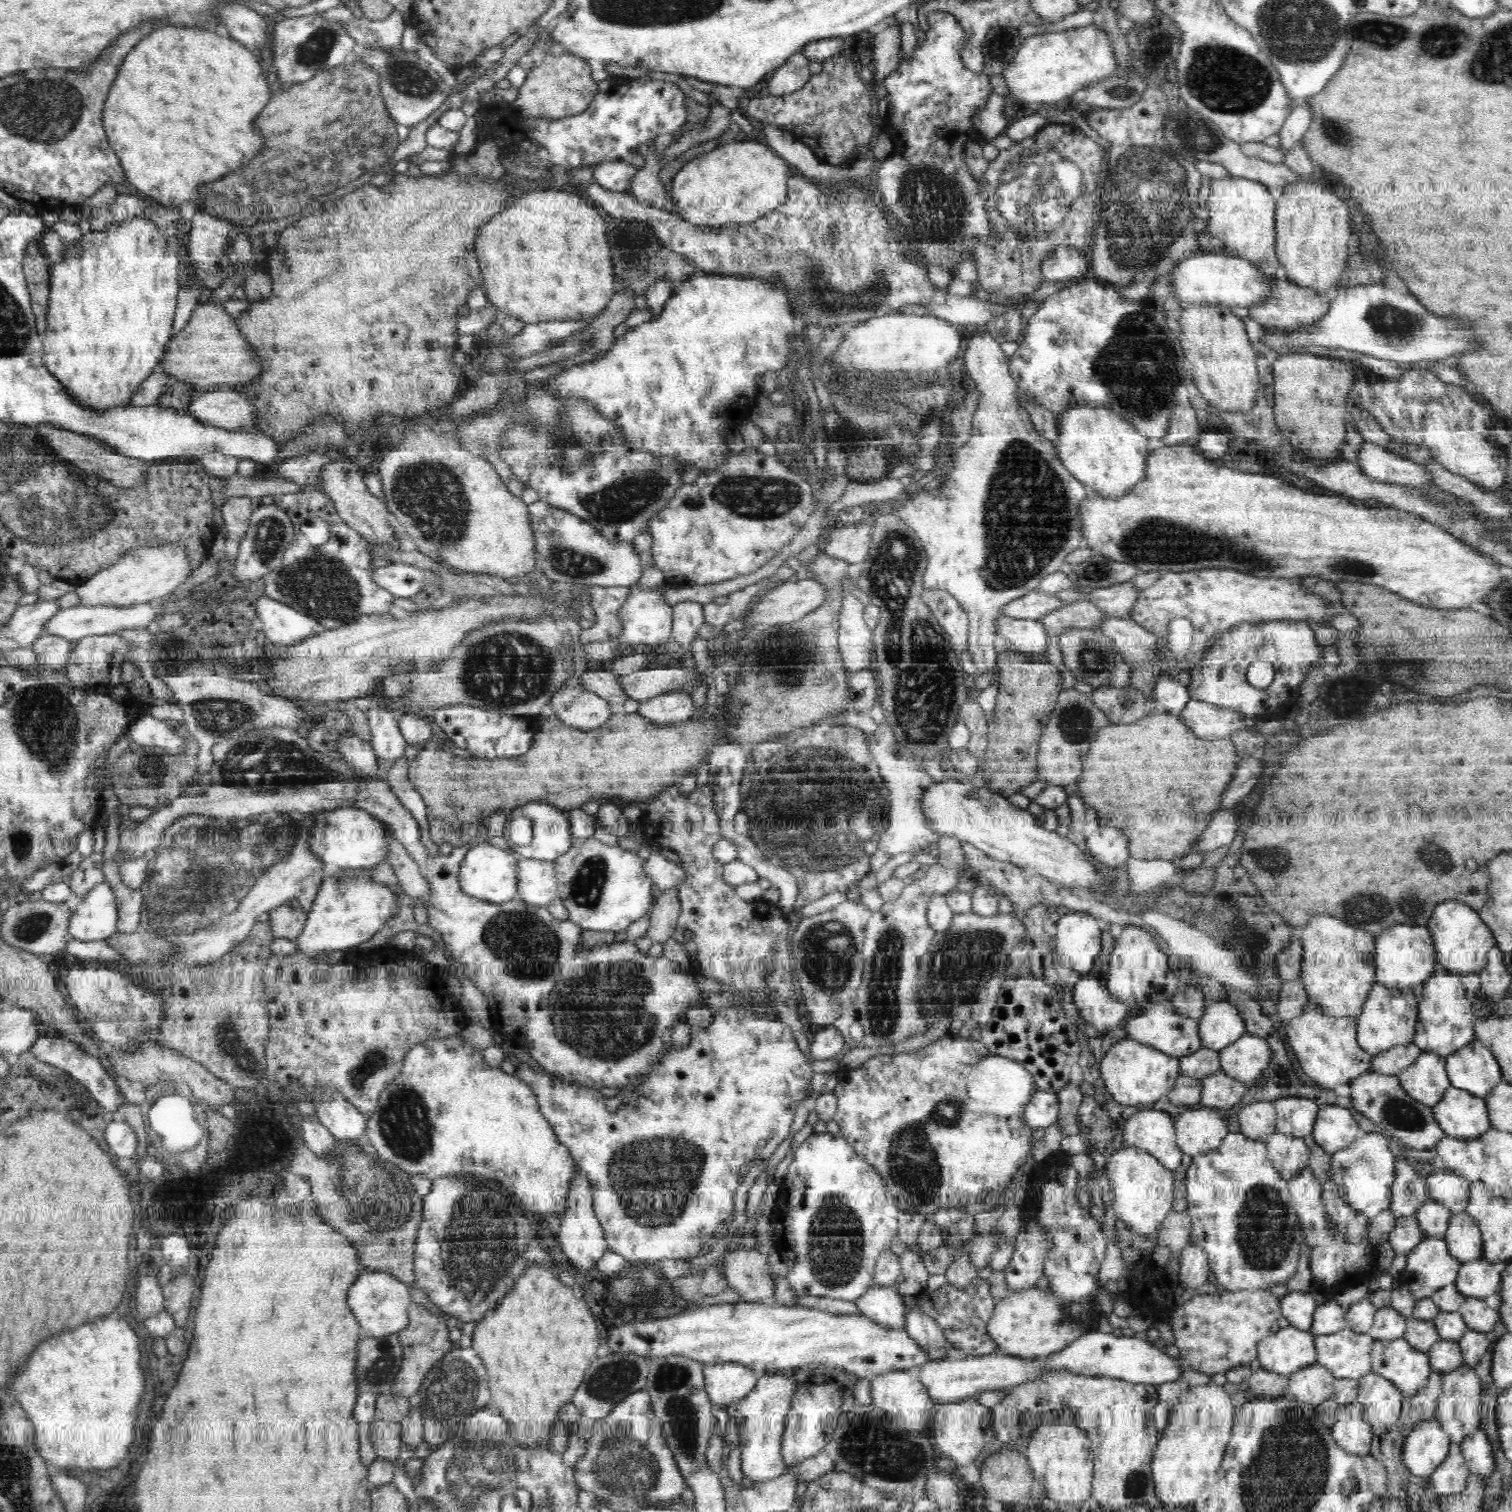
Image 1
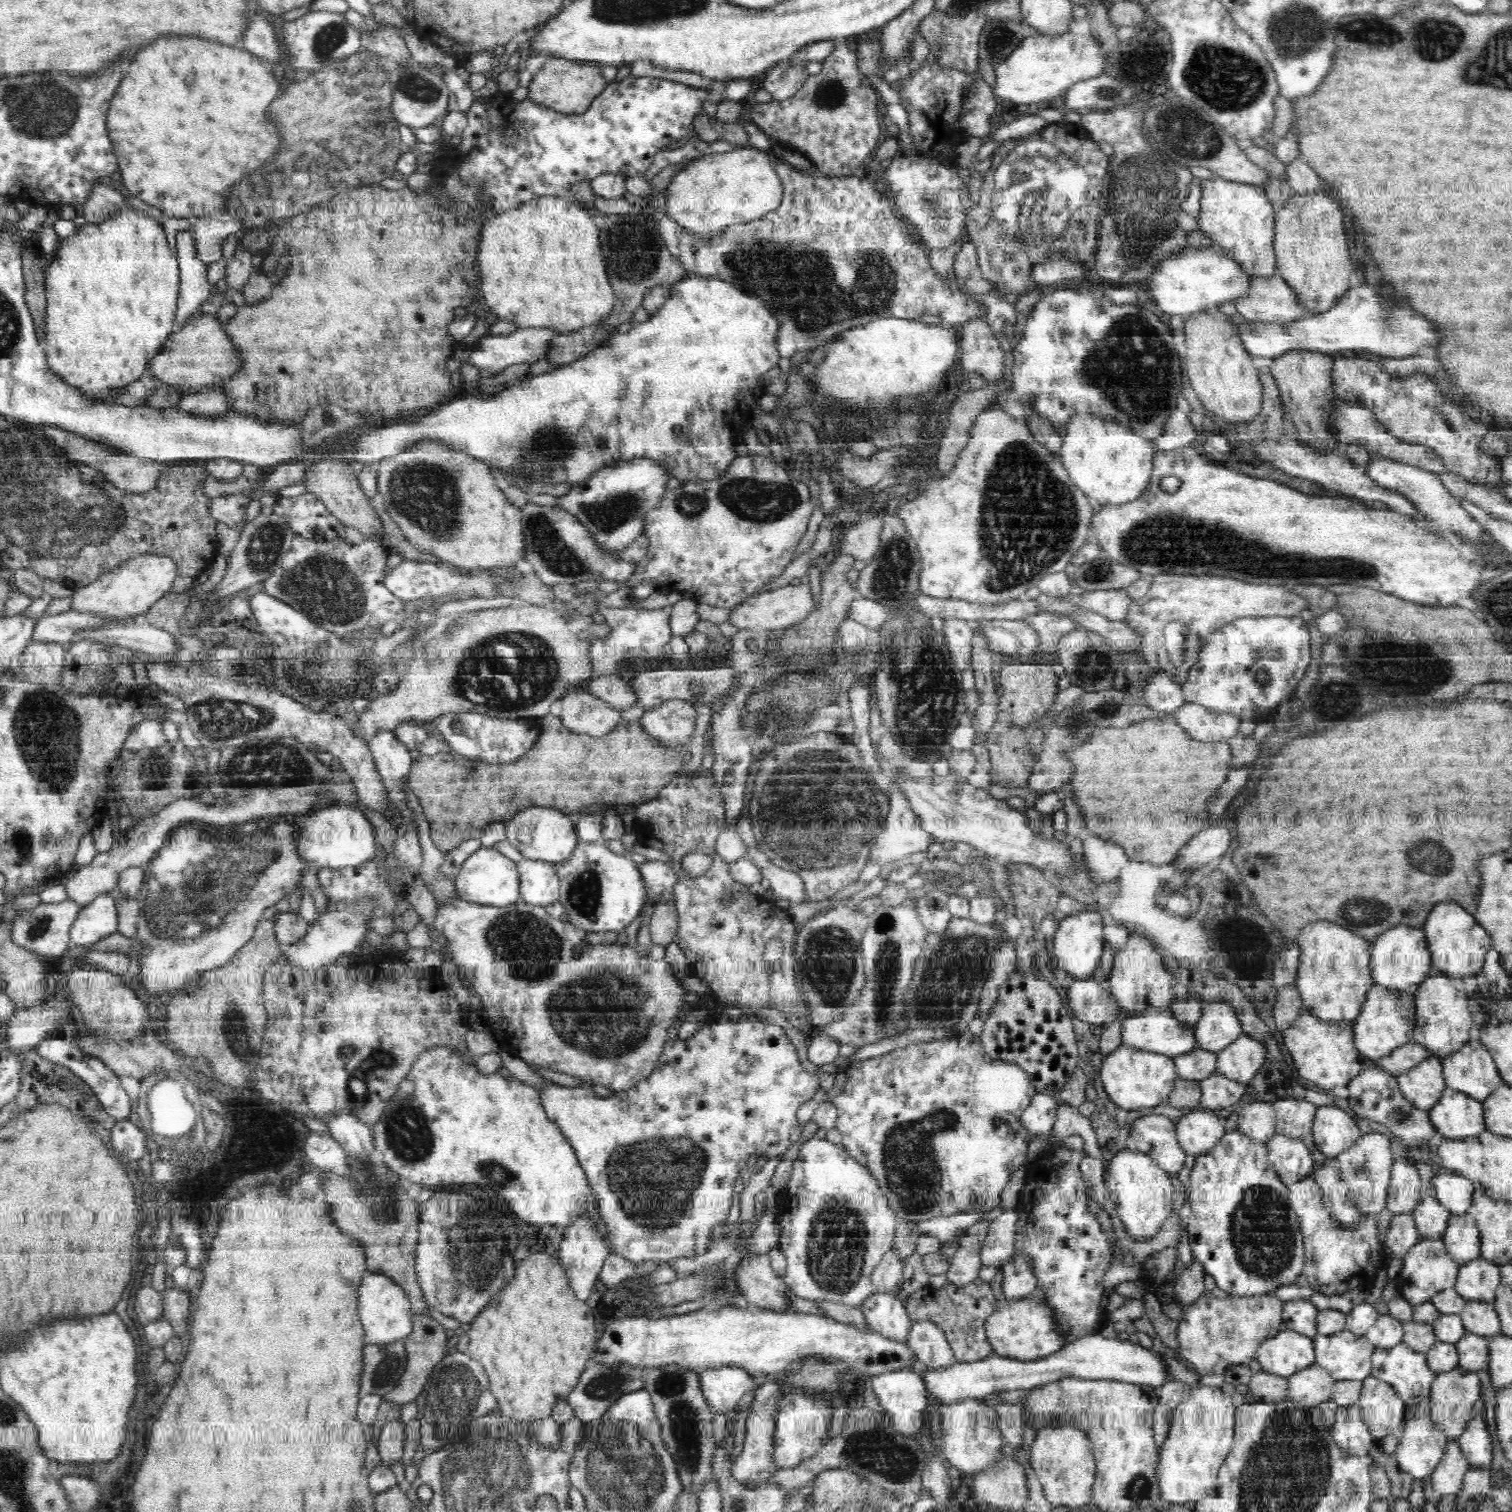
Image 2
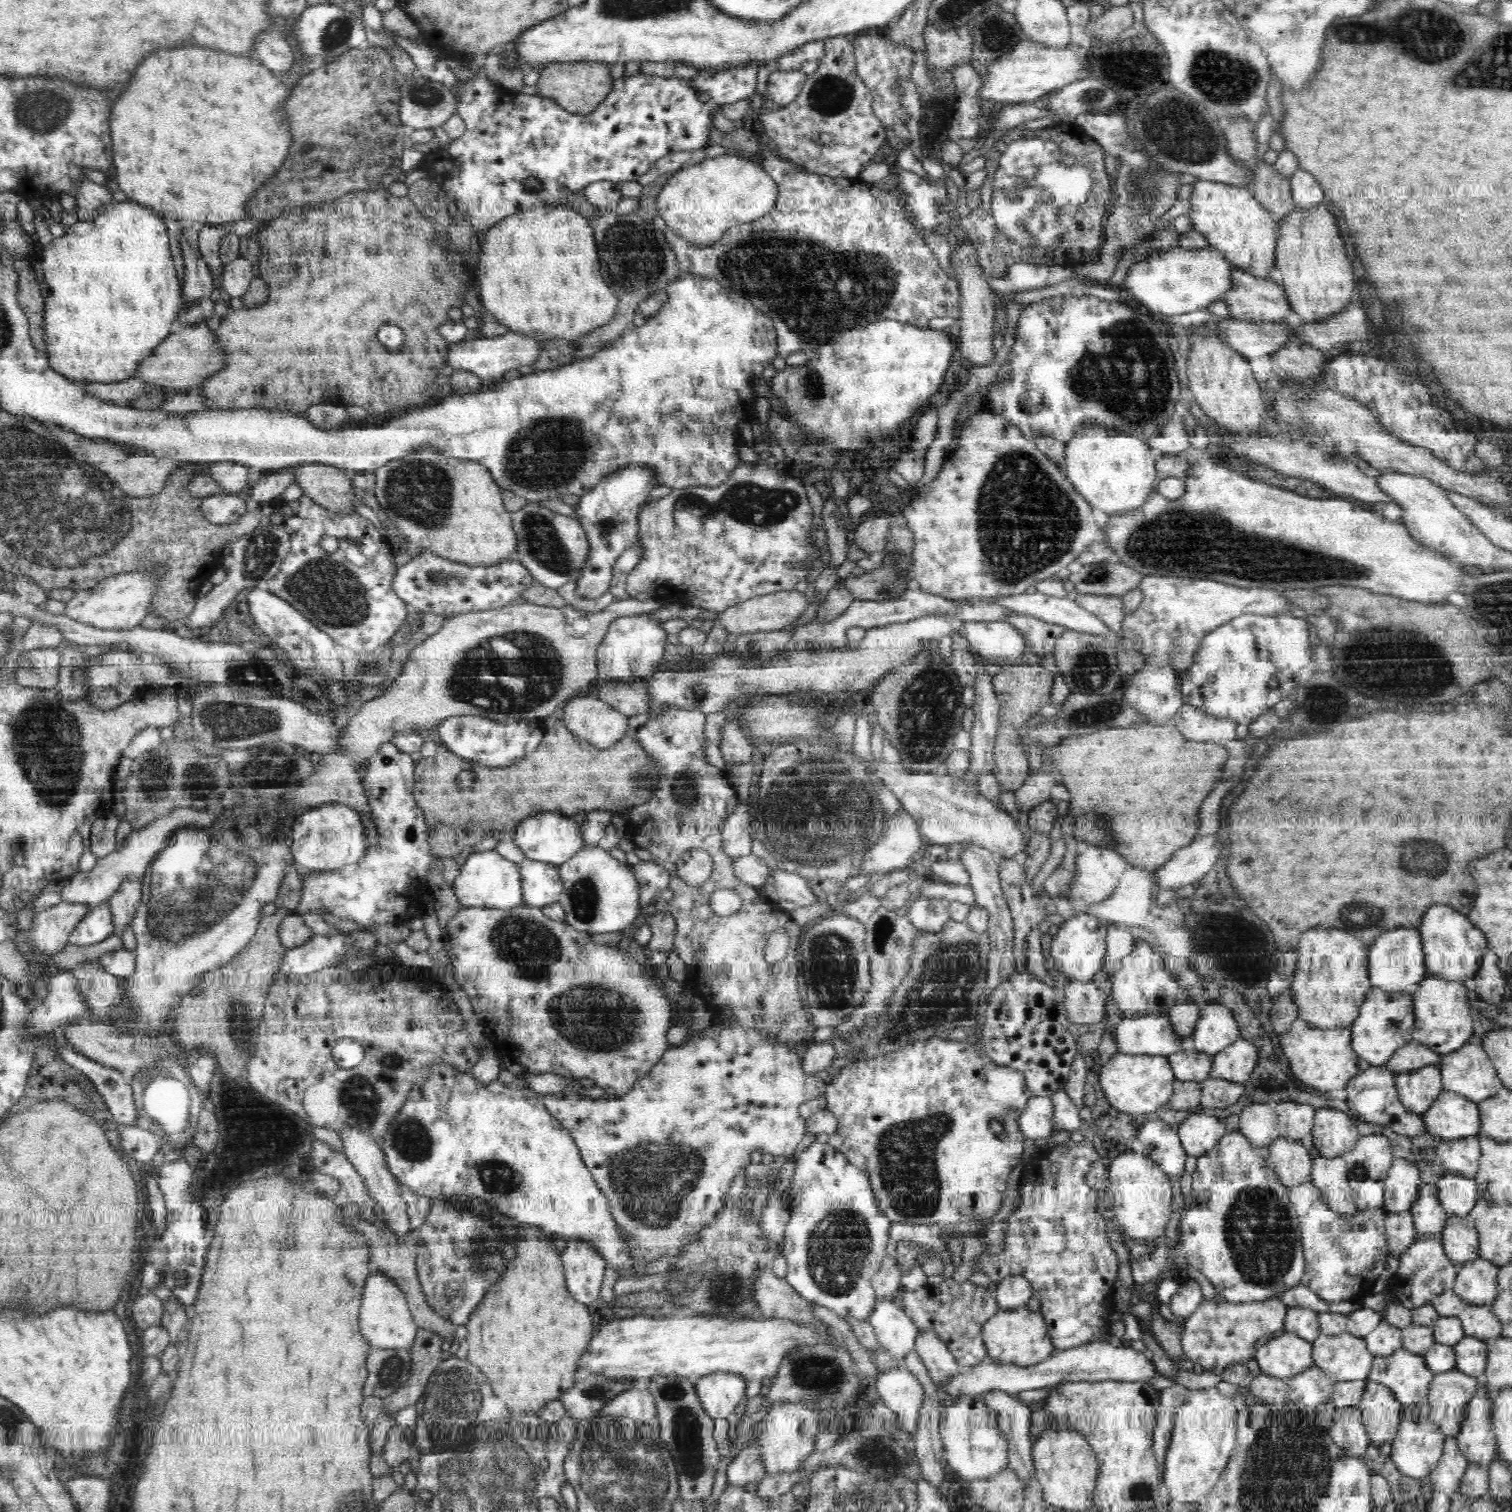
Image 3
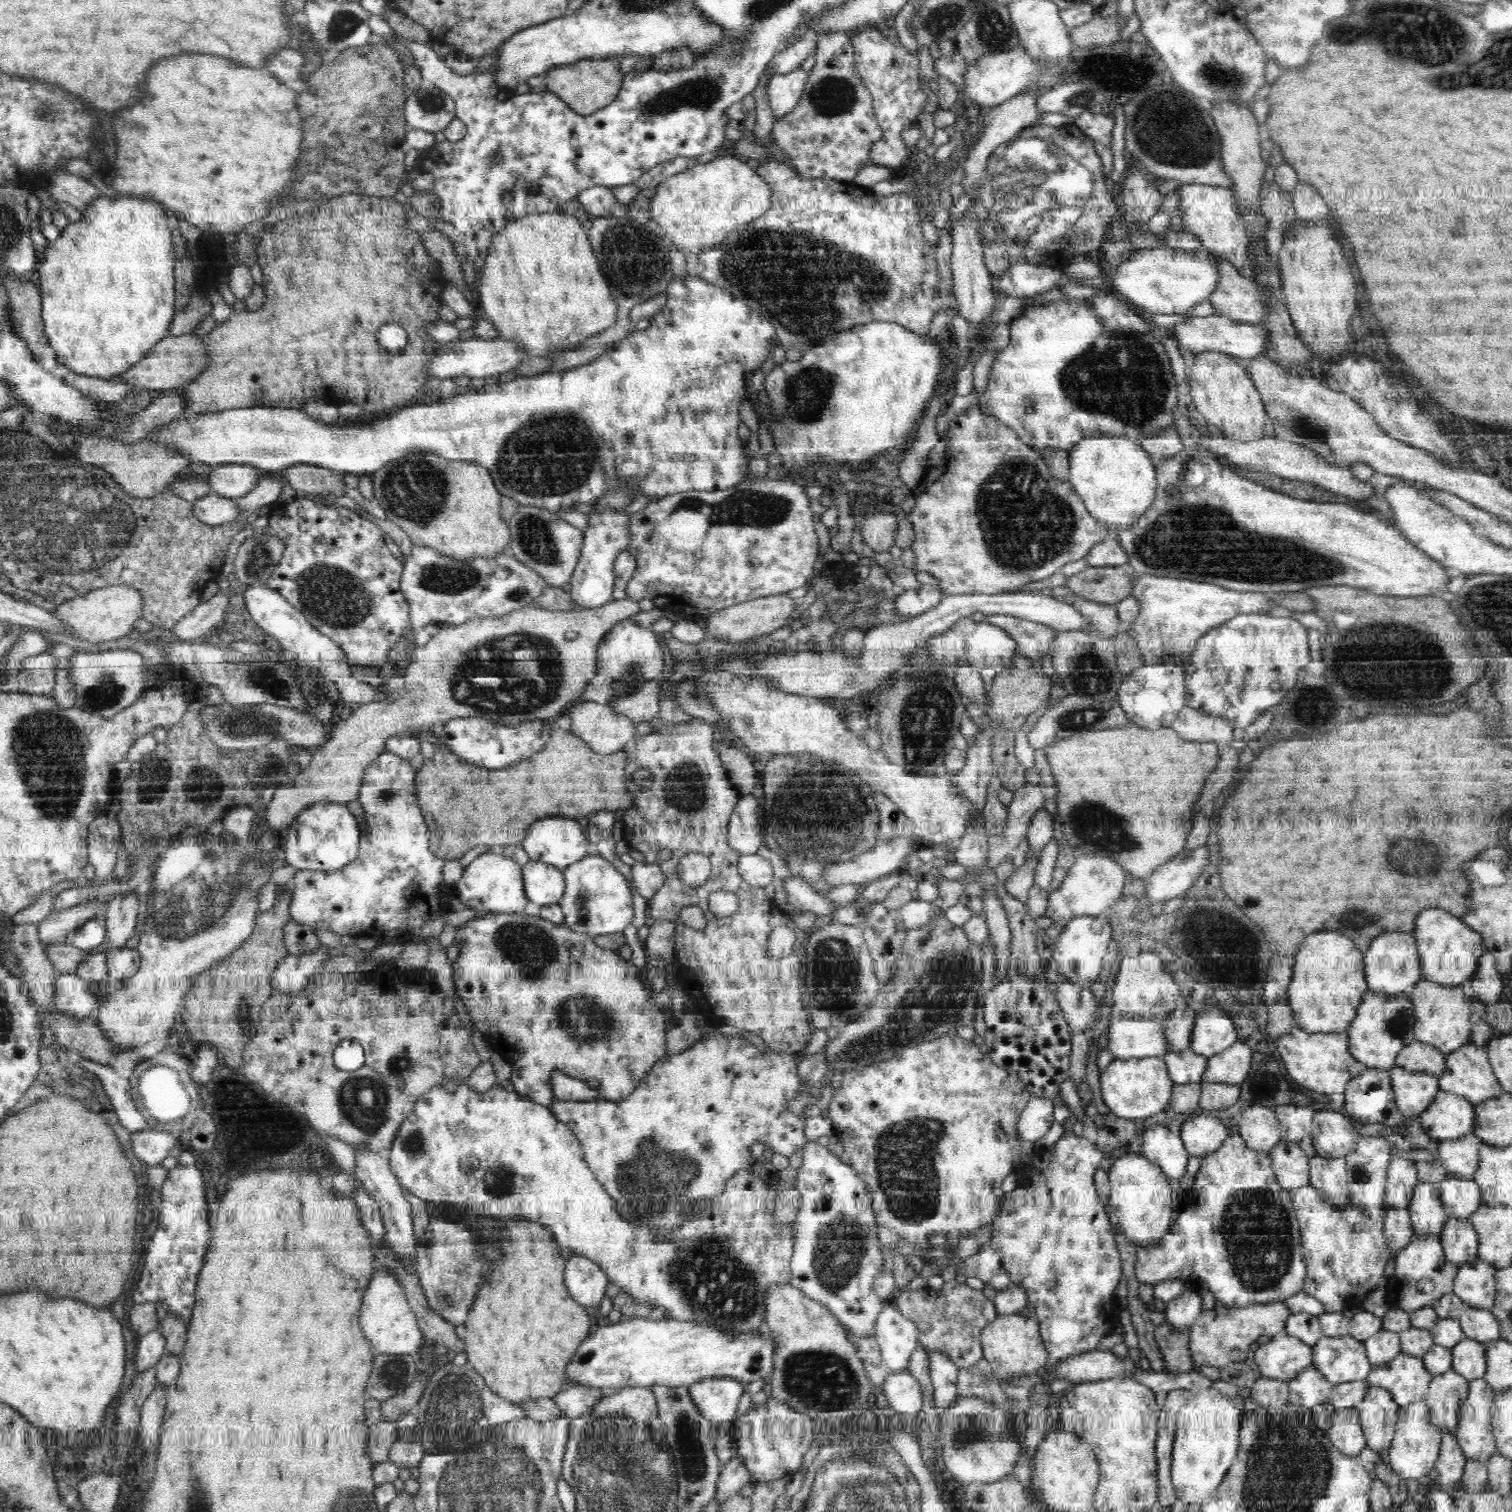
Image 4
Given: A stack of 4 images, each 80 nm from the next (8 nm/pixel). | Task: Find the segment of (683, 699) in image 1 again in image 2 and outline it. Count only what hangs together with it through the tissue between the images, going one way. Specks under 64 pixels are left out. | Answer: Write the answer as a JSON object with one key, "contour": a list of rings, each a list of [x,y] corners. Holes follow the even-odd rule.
{"contour":[[[672,698],[654,710],[646,710],[641,721],[650,739],[658,739],[666,747],[688,747],[696,731],[696,718],[698,711],[692,704]]]}

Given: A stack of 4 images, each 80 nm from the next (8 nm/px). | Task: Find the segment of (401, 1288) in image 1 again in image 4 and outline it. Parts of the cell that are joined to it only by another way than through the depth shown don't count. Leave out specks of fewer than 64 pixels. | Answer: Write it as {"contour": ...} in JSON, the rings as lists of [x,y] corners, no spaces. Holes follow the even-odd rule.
{"contour":[[[388,1270],[375,1272],[370,1280],[368,1290],[364,1294],[360,1326],[366,1338],[371,1342],[373,1353],[380,1354],[418,1354],[423,1346],[423,1334],[417,1323],[416,1315],[412,1312],[402,1285]]]}

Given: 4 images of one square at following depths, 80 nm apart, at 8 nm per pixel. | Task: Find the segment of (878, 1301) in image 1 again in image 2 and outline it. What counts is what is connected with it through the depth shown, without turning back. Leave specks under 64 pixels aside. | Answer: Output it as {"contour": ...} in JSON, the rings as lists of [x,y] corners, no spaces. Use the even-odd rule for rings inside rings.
{"contour":[[[896,1293],[874,1294],[862,1302],[862,1312],[867,1324],[885,1338],[892,1338],[896,1343],[907,1343],[912,1321],[906,1312],[904,1304],[896,1297]]]}

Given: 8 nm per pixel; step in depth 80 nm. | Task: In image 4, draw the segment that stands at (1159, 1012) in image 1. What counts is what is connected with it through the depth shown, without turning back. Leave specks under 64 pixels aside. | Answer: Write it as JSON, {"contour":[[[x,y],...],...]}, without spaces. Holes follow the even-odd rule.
{"contour":[[[1115,1015],[1109,1025],[1107,1049],[1116,1058],[1162,1057],[1167,1044],[1163,1023]]]}

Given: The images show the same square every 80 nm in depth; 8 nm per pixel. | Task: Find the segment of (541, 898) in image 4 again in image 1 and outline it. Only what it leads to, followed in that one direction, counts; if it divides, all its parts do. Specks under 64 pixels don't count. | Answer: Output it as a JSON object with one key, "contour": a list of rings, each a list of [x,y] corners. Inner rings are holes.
{"contour":[[[518,857],[517,894],[528,904],[538,906],[559,898],[554,862]]]}

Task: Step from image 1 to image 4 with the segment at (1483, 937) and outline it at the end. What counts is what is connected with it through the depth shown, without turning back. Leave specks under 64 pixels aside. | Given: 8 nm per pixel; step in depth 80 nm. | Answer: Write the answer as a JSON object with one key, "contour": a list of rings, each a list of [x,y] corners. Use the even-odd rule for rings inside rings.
{"contour":[[[1438,907],[1421,910],[1412,933],[1421,956],[1422,980],[1440,982],[1444,986],[1462,985],[1471,980],[1478,958],[1486,951],[1478,931],[1462,922],[1461,917]]]}

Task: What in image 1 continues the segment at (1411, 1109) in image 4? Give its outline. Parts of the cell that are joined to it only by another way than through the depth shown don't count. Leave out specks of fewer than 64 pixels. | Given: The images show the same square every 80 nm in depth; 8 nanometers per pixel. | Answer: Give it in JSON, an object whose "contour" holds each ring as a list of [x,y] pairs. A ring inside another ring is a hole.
{"contour":[[[1424,1051],[1406,1070],[1397,1074],[1401,1086],[1418,1102],[1433,1107],[1450,1088],[1445,1057]]]}

